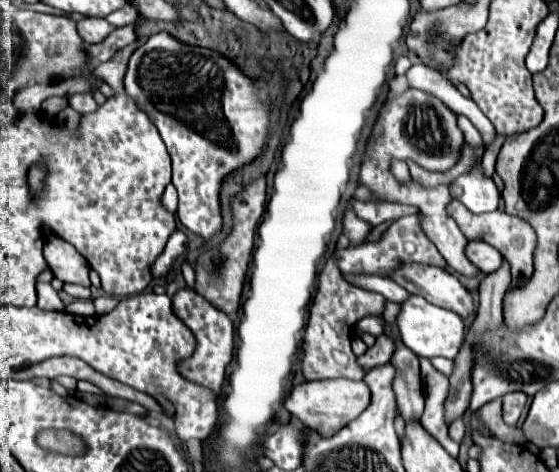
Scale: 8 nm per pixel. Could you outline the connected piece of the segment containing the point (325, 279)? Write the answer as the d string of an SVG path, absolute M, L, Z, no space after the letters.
M329 257L325 269L319 273L319 285L313 297L313 305L309 309L309 323L301 345L305 379L329 379L329 377L363 379L365 371L357 365L357 357L351 351L351 327L365 315L381 315L383 303L385 303L383 295L347 283L341 271L335 267L333 257Z

